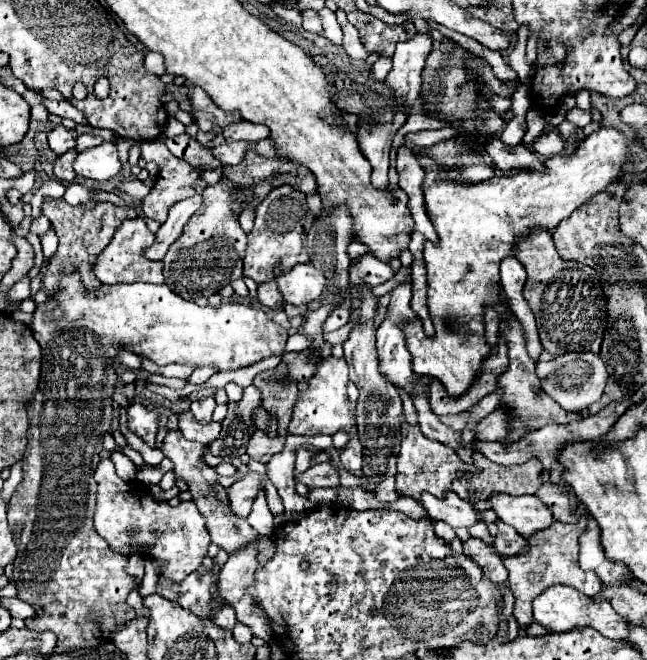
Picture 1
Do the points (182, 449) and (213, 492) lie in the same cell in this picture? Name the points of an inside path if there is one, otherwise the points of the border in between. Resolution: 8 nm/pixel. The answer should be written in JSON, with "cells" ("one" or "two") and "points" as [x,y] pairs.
{"cells":"one","points":[[191,473]]}

